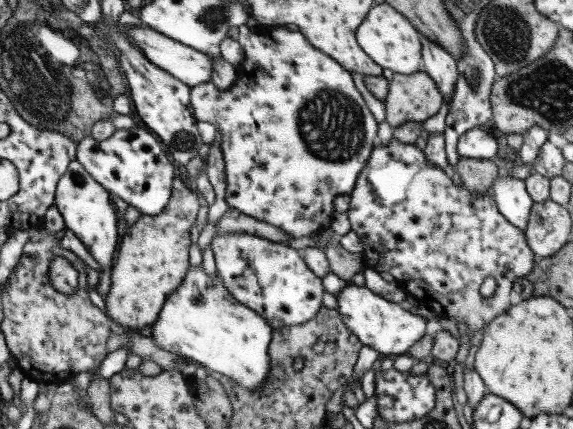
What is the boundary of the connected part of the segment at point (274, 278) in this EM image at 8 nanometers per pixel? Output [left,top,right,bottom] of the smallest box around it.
[209,232,321,330]

